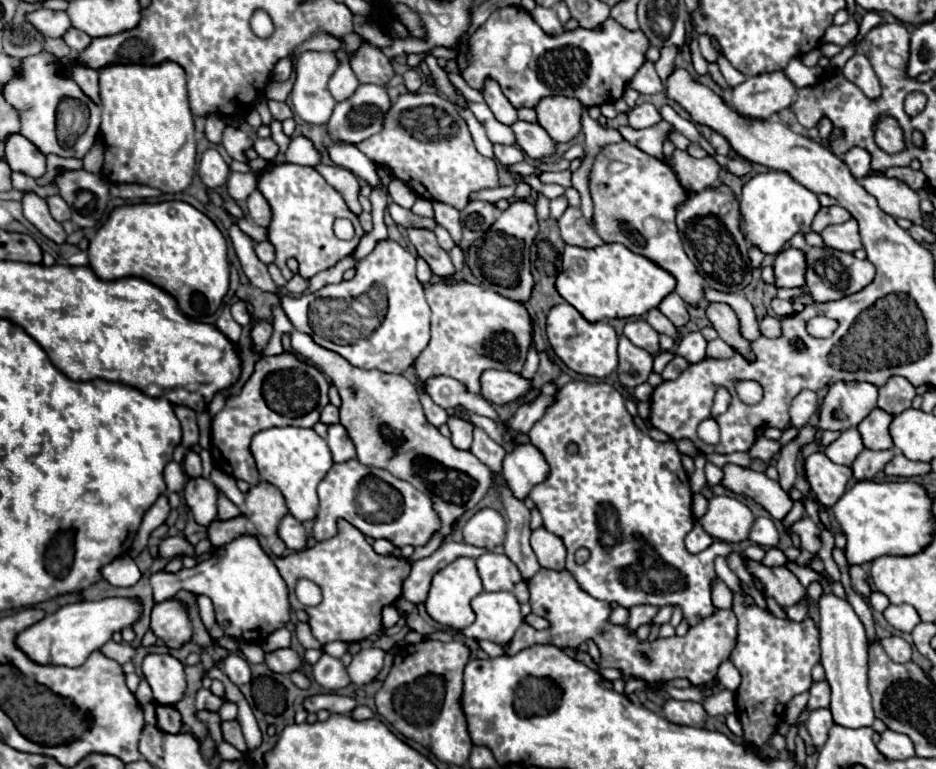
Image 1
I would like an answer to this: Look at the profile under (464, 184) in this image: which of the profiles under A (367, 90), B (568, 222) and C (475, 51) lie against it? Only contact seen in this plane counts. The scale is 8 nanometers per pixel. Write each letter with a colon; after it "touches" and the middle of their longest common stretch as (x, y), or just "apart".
A: touches (379, 130)
B: apart
C: apart

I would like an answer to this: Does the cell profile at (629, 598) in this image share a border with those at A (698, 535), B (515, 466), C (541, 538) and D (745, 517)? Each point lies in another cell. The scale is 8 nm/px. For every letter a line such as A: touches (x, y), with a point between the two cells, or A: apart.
A: touches (687, 548)
B: touches (547, 463)
C: touches (562, 540)
D: touches (725, 541)

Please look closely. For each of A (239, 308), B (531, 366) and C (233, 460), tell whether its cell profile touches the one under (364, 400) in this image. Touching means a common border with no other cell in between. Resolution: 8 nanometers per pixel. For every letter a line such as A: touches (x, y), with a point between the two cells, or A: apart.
A: apart
B: apart
C: touches (320, 370)

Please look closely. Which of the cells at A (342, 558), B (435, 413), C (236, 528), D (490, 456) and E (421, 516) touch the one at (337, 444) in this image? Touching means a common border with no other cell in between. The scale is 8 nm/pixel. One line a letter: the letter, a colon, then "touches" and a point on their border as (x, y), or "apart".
A: apart
B: apart
C: apart
D: apart
E: touches (345, 461)

